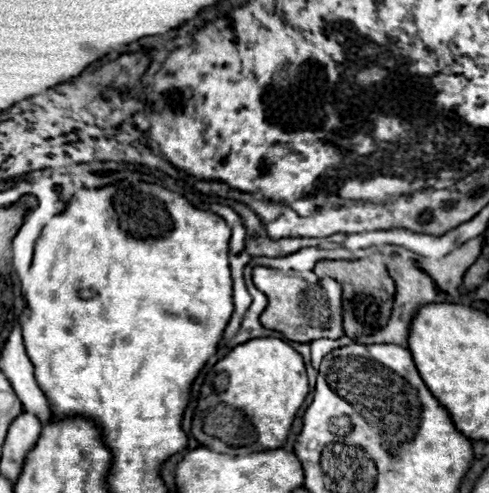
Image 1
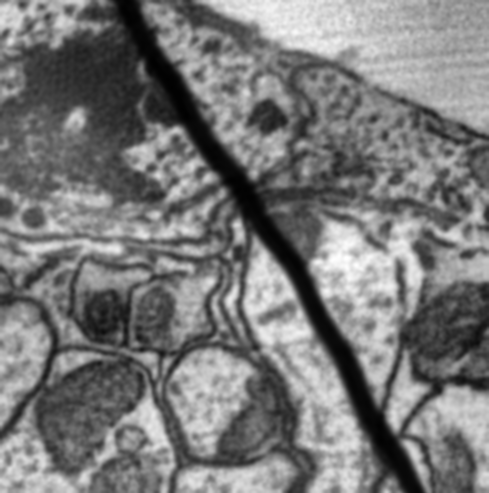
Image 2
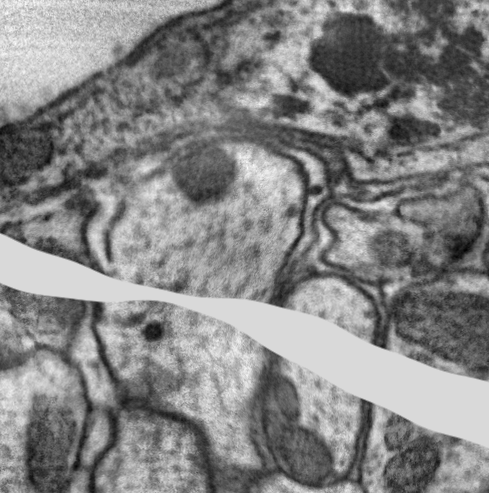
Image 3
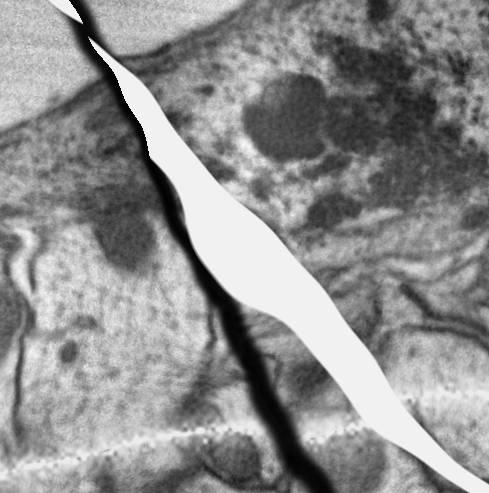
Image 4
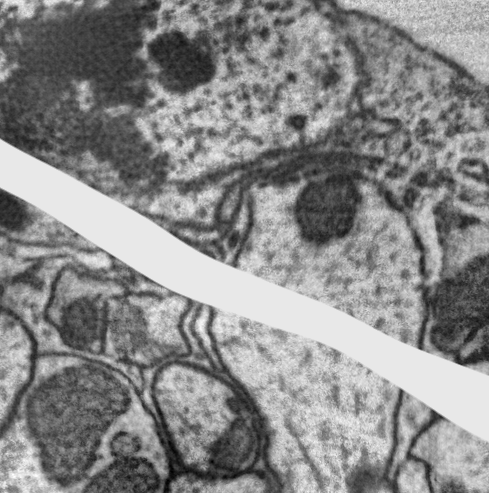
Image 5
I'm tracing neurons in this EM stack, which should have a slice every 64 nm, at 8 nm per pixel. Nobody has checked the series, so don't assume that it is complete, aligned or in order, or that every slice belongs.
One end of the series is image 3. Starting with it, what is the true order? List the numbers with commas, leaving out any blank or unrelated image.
3, 4, 1, 2, 5

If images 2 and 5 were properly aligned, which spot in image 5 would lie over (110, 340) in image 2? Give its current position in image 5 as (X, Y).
(91, 344)

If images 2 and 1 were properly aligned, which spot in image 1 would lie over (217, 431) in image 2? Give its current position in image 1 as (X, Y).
(260, 422)

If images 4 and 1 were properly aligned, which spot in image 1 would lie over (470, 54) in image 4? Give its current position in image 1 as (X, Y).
(469, 47)

